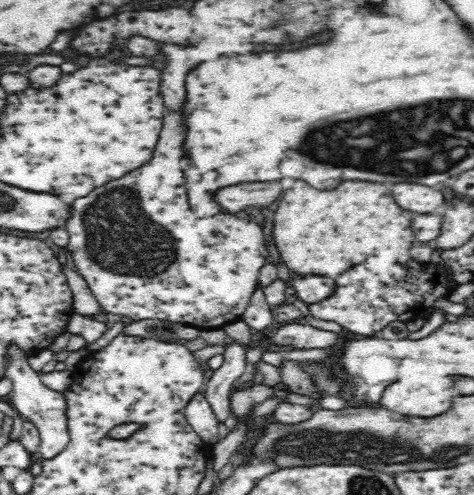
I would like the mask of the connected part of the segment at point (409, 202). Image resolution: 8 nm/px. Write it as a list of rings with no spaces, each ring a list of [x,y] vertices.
[[[394,184],[392,196],[402,210],[414,214],[432,214],[438,206],[444,204],[442,192],[422,184]]]

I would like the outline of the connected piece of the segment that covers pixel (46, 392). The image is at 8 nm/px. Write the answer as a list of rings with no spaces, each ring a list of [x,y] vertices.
[[[7,343],[6,350],[6,374],[13,385],[12,404],[14,409],[20,413],[24,420],[32,422],[40,433],[40,448],[38,455],[44,459],[52,458],[60,454],[71,441],[68,428],[69,399],[59,391],[51,390],[41,382],[39,372],[35,372],[28,365],[29,356],[14,343]]]

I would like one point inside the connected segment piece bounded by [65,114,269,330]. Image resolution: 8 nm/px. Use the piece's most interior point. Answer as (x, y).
(133, 241)

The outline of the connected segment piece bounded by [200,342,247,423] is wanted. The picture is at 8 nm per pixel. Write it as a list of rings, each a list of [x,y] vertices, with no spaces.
[[[234,342],[223,353],[224,363],[204,382],[204,398],[220,423],[232,415],[230,396],[233,394],[234,382],[245,372],[246,349],[244,345]]]

